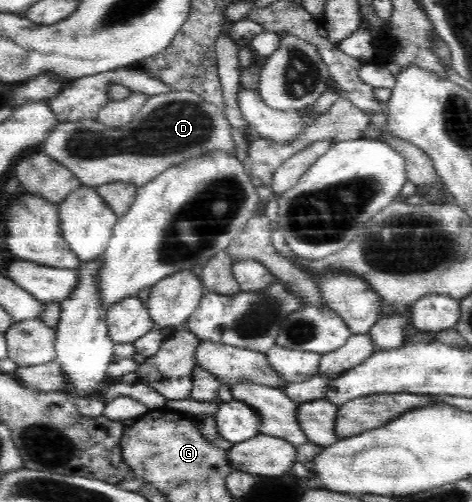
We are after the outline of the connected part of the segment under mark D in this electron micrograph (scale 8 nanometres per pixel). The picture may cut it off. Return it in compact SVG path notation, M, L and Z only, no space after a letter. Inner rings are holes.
M167 90L165 94L149 97L134 120L123 127L107 127L97 119L75 120L73 123L55 124L45 138L45 154L51 155L57 162L74 174L84 186L100 187L109 182L128 182L137 187L163 174L167 168L177 166L194 155L205 151L231 151L235 153L235 140L231 135L232 127L227 116L217 105L206 101L191 91Z

